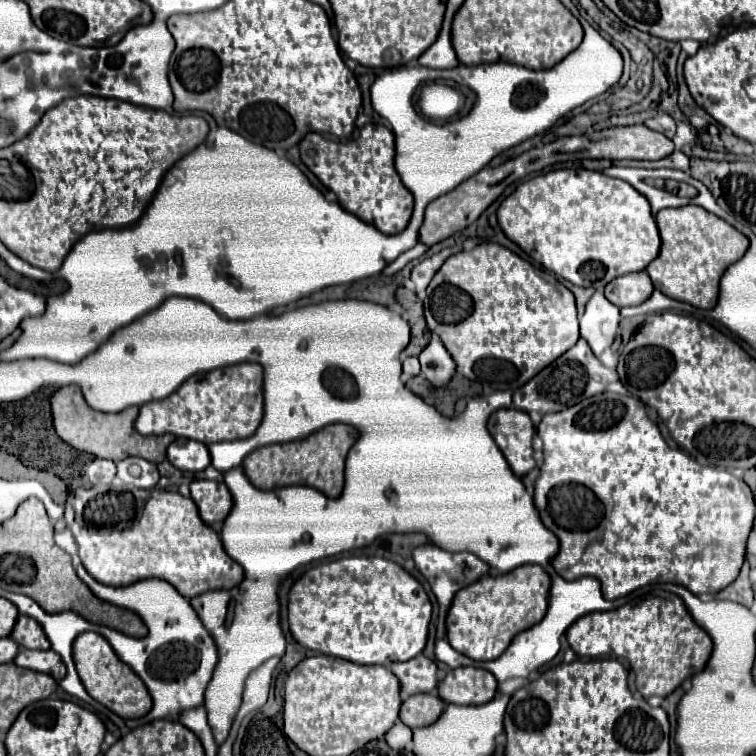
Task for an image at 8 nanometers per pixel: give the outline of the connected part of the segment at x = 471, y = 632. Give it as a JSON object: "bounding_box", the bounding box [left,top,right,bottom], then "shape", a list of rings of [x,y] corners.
{"bounding_box":[446,565,550,661],"shape":[[[520,565],[508,573],[482,575],[458,591],[446,615],[448,643],[474,661],[498,659],[510,641],[524,629],[542,621],[548,609],[550,577],[538,565]]]}

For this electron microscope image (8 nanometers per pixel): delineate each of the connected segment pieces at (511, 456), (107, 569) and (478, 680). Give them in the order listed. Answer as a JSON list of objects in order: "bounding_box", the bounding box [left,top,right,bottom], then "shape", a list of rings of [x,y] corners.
[{"bounding_box":[486,407,536,477],"shape":[[[512,407],[498,409],[490,415],[486,427],[516,477],[522,477],[530,469],[534,469],[536,465],[532,459],[534,425],[528,413]]]},{"bounding_box":[64,479,244,597],"shape":[[[114,479],[110,485],[76,489],[66,501],[64,521],[76,539],[84,569],[106,585],[130,585],[148,577],[158,577],[172,583],[180,595],[196,597],[212,589],[232,589],[244,579],[244,569],[226,555],[216,531],[202,523],[194,501],[180,493],[136,489],[134,485],[124,485]]]},{"bounding_box":[438,667,498,705],"shape":[[[478,667],[452,669],[440,683],[438,695],[456,705],[484,705],[494,699],[498,681],[490,671]]]}]

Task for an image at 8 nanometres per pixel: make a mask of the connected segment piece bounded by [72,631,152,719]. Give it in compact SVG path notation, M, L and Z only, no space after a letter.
M90 631L78 635L78 639L72 645L72 655L74 655L76 671L80 675L82 685L92 695L92 699L102 703L106 709L114 711L122 719L138 719L152 709L152 699L142 679L126 663L122 663L116 657L114 649L102 635L90 633Z

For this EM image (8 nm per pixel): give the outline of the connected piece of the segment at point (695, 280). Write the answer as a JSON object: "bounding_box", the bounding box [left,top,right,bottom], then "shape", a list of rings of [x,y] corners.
{"bounding_box":[646,205,748,309],"shape":[[[698,205],[662,209],[656,215],[656,225],[662,245],[658,257],[646,267],[654,287],[664,291],[664,295],[690,303],[698,309],[714,307],[718,301],[718,281],[722,273],[746,253],[748,239],[724,219]]]}

